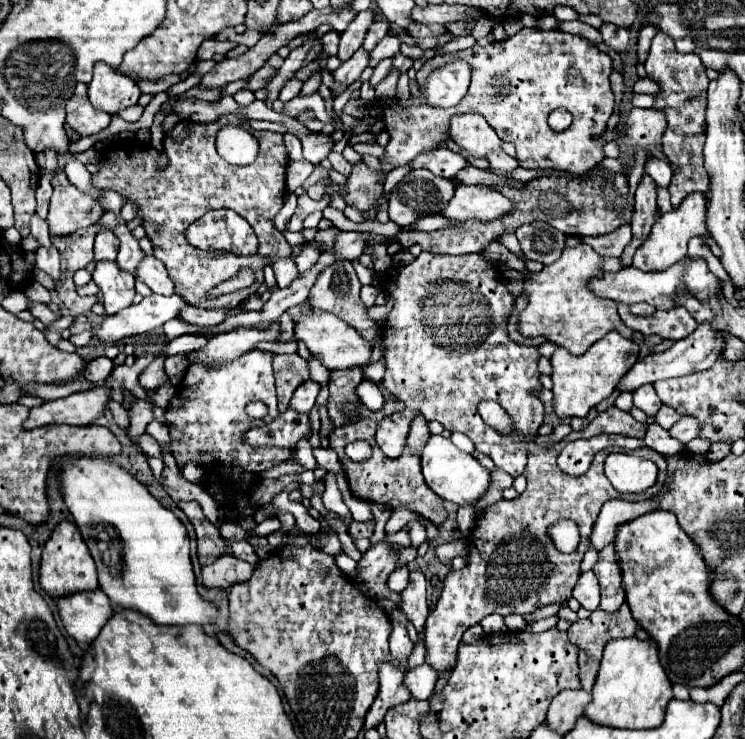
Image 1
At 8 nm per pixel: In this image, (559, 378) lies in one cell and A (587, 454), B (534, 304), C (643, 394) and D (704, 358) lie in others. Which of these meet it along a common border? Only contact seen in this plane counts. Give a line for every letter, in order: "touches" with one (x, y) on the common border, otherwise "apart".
A: apart
B: touches (595, 342)
C: apart
D: touches (628, 371)

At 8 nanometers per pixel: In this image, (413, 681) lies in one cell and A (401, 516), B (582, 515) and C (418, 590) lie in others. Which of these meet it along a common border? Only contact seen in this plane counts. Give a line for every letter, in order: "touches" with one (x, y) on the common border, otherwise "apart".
A: apart
B: touches (432, 667)
C: apart

